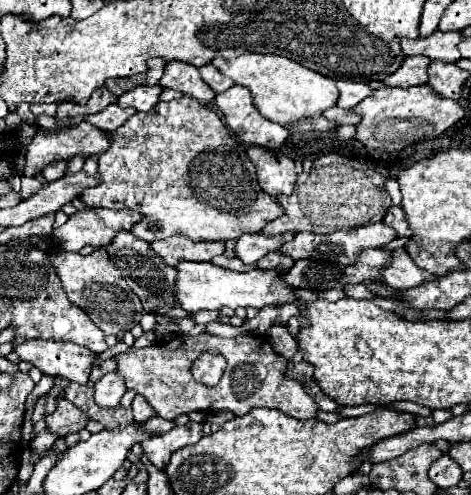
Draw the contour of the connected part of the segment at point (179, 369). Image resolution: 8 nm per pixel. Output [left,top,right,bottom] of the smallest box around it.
[113,332,319,420]

